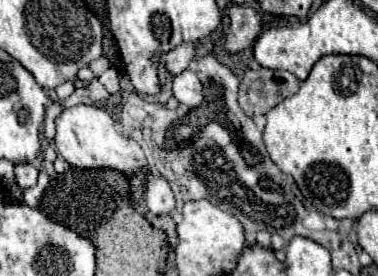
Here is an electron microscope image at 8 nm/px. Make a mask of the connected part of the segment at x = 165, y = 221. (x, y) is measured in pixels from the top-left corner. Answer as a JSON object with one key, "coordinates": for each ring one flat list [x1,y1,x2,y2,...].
{"coordinates":[[162,215,162,217,154,217,154,219,152,219,152,225,154,225,156,229,162,229,162,231,166,233,166,237,168,237,168,243,170,243,170,249,174,249,174,247,178,245,176,223,174,223,174,219,172,219,172,217,168,217,168,215]]}

